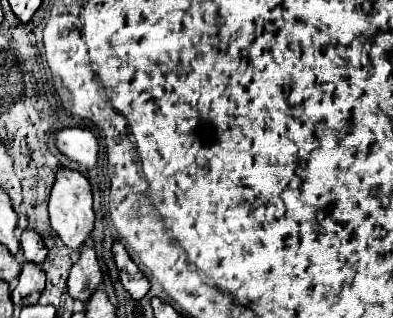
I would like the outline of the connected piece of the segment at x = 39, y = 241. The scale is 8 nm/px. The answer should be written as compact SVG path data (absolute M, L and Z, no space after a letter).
M25 230L25 234L21 236L21 248L23 248L23 254L25 254L27 262L33 262L33 264L43 264L45 262L47 248L43 244L43 238L37 232Z

